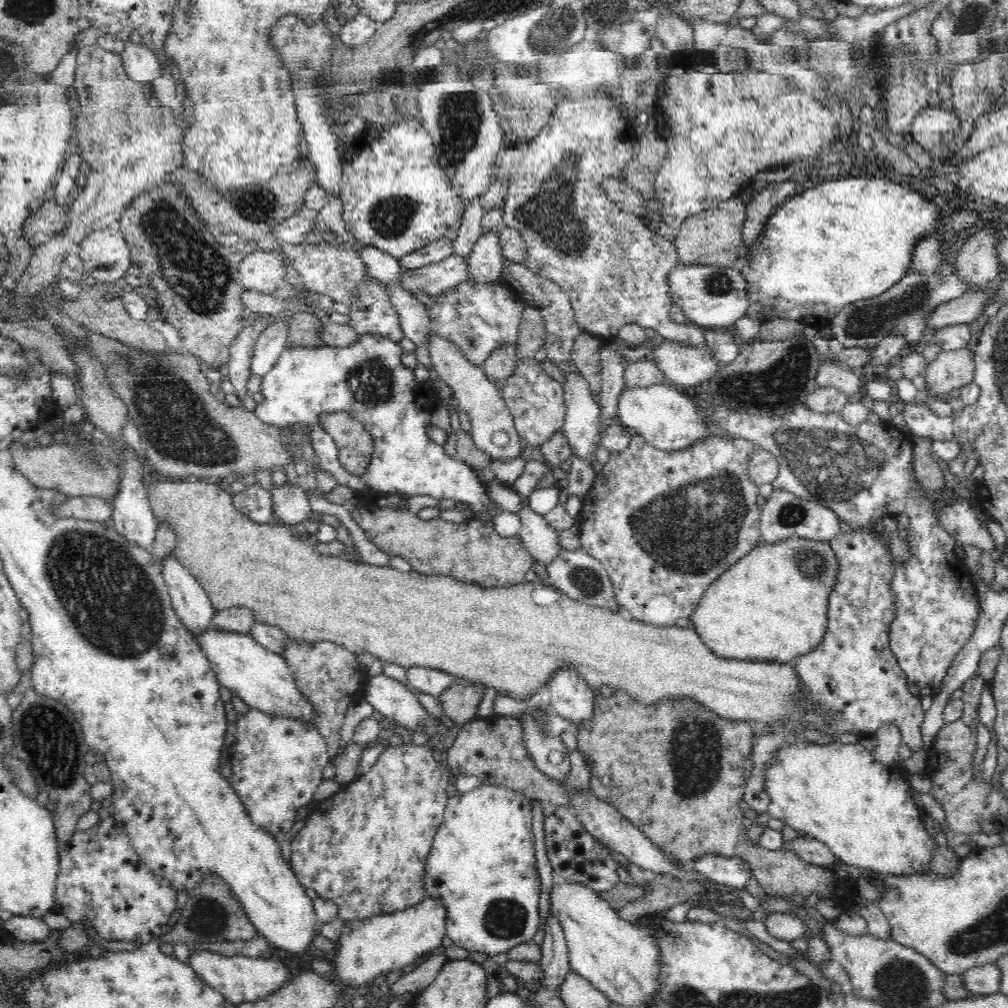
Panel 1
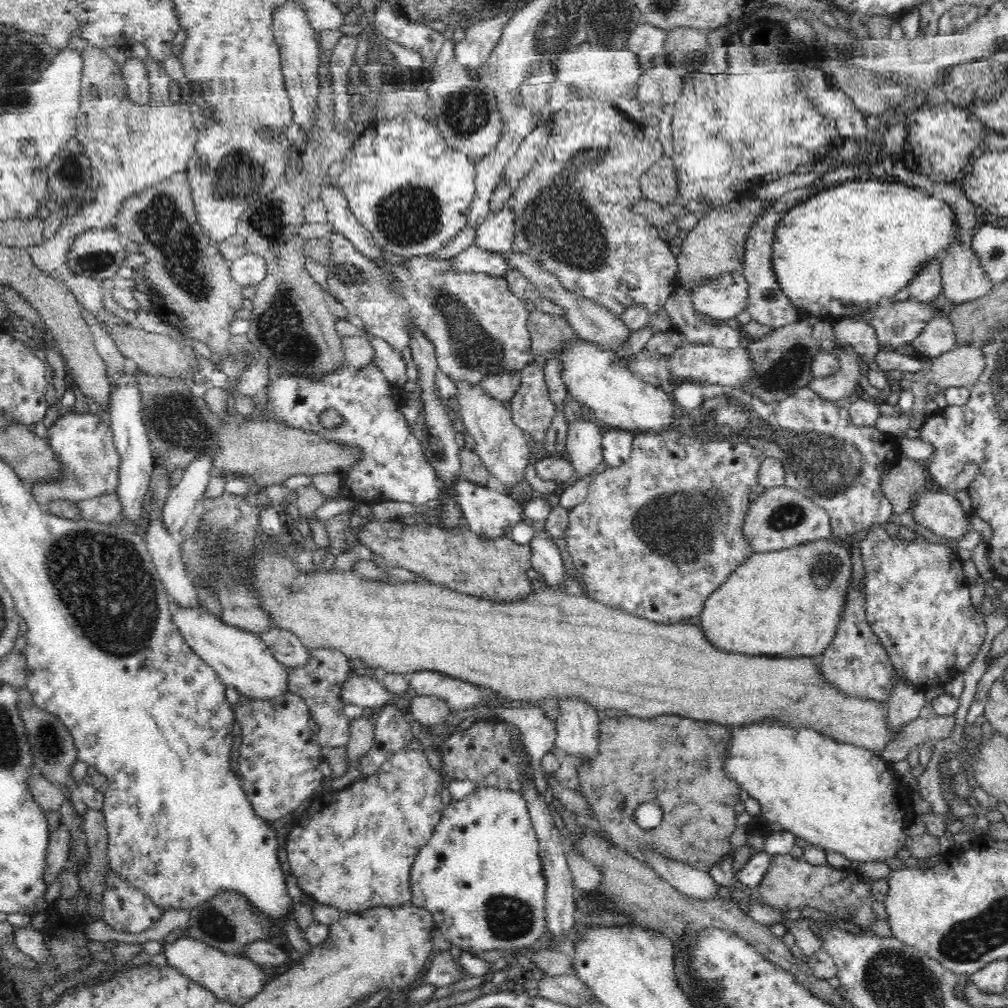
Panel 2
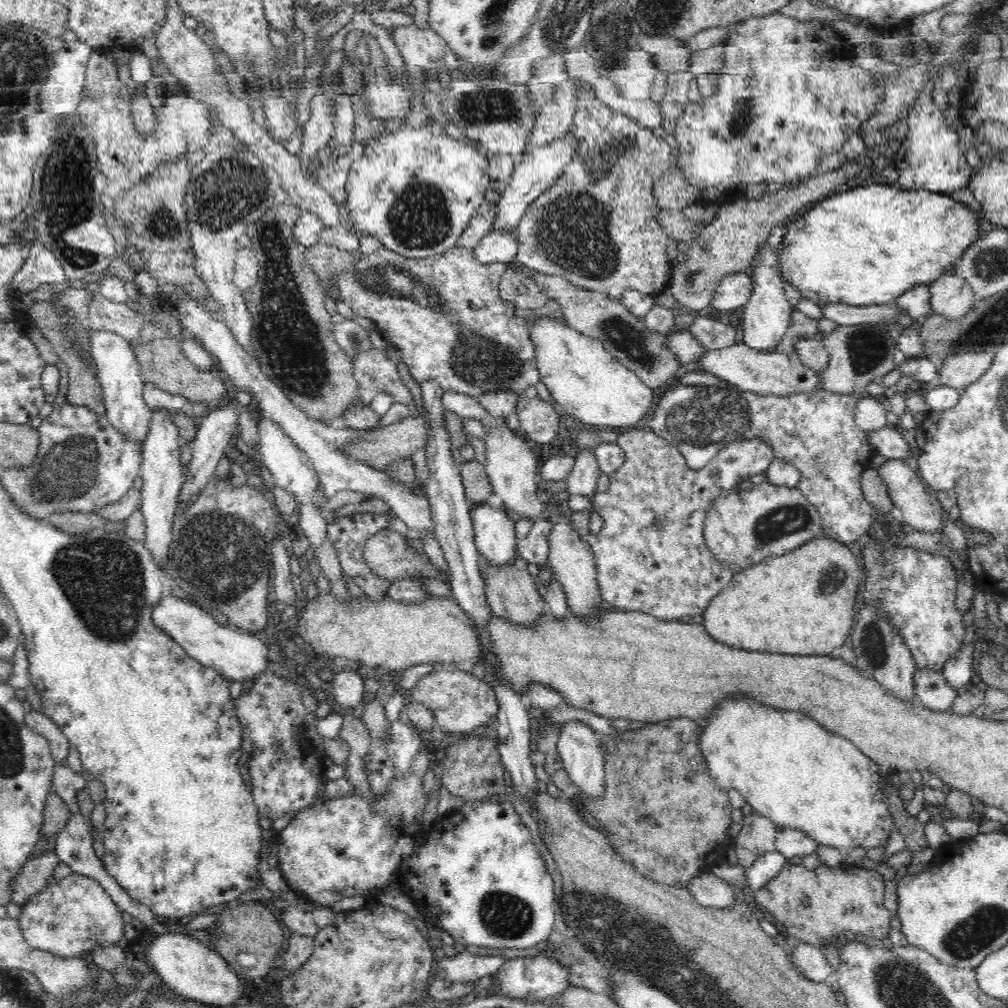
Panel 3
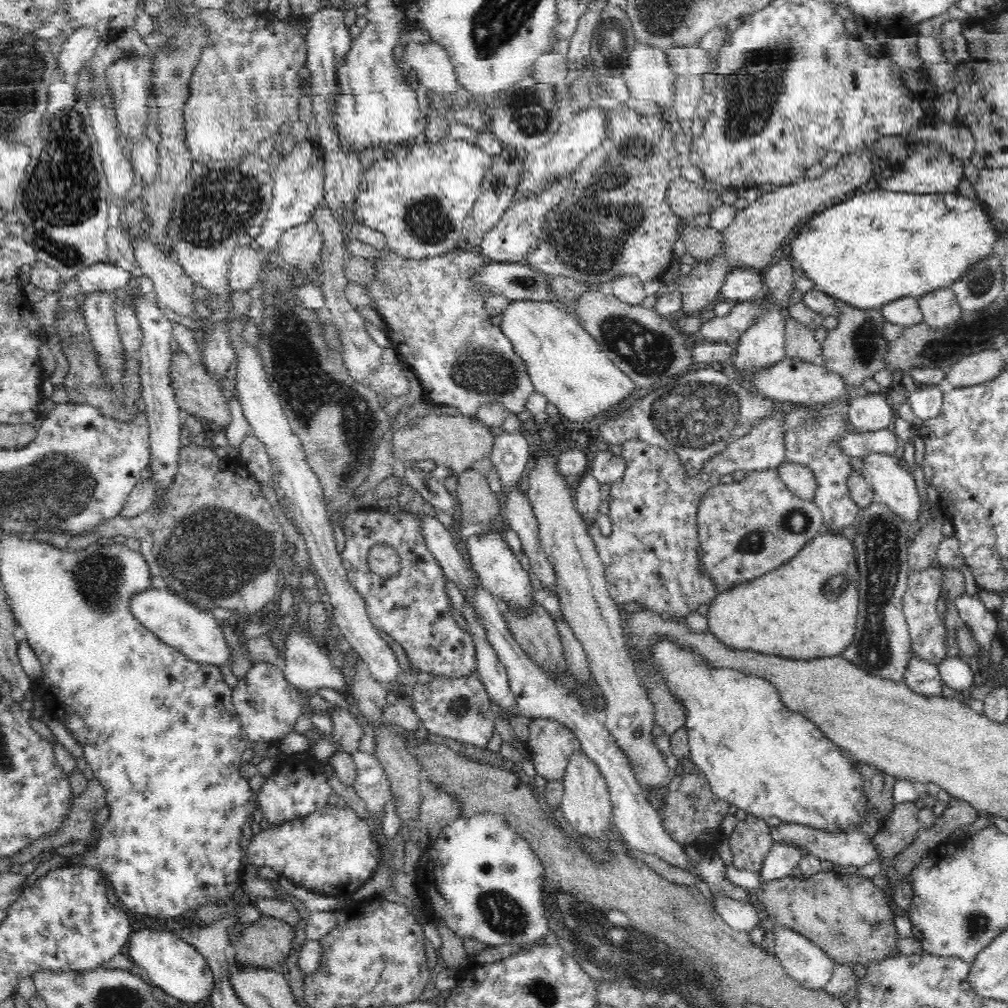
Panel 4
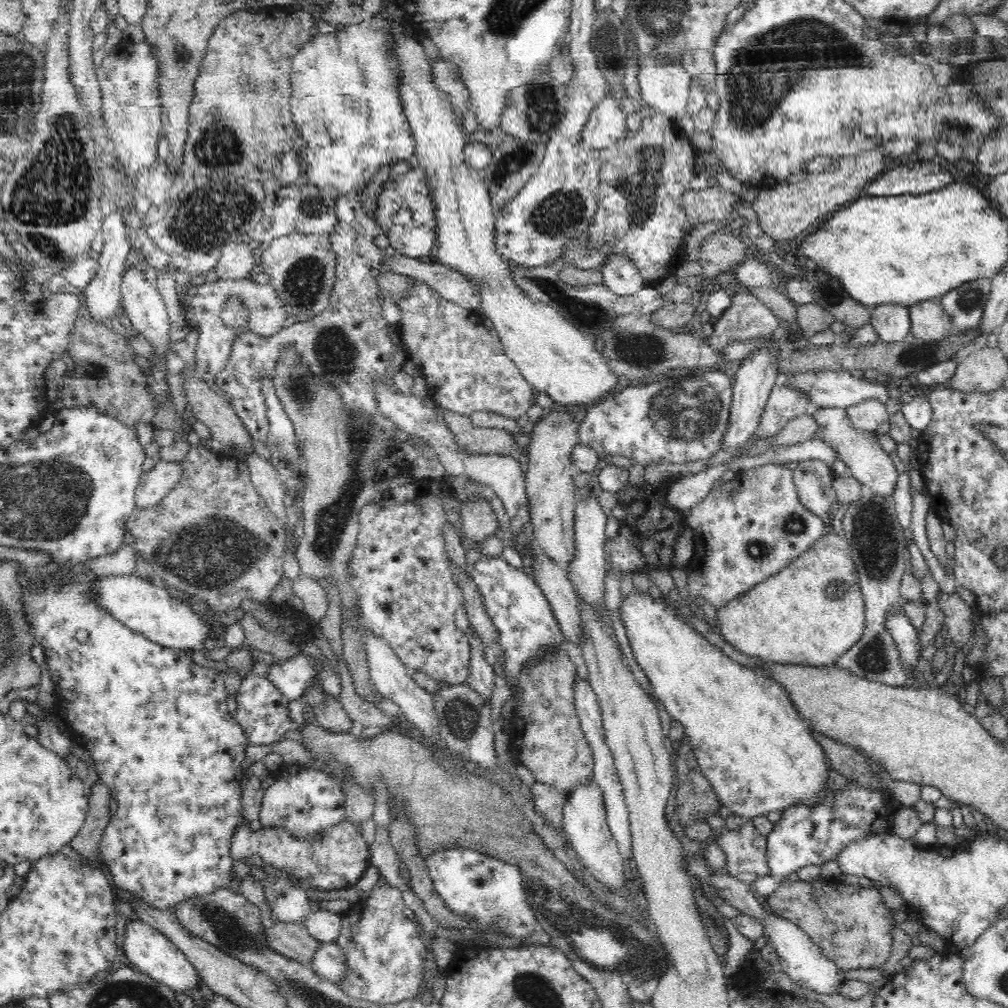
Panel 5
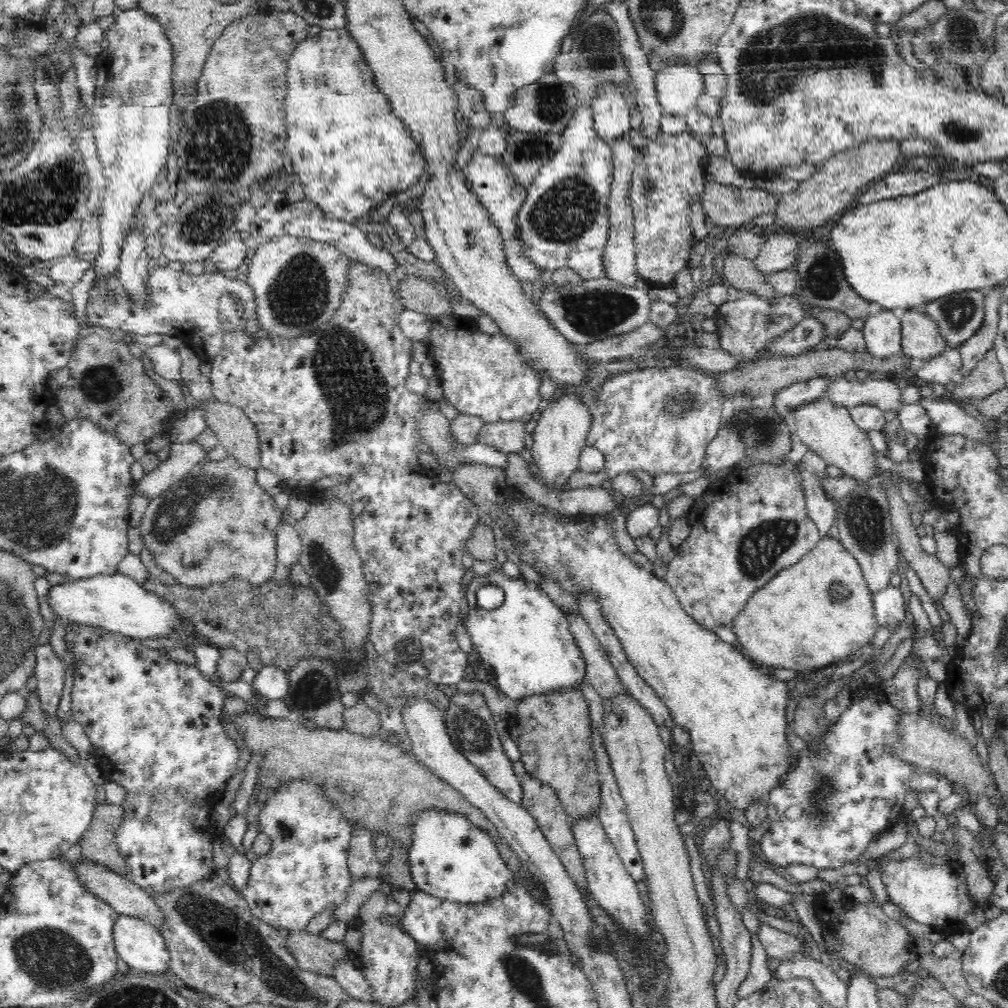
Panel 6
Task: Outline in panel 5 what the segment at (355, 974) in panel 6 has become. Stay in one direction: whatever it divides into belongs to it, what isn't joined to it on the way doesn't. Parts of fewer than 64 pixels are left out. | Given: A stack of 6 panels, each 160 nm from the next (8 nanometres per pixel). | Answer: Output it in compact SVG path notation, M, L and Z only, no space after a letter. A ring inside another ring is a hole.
M337 942L322 943L311 968L322 978L340 985L347 975L346 953Z

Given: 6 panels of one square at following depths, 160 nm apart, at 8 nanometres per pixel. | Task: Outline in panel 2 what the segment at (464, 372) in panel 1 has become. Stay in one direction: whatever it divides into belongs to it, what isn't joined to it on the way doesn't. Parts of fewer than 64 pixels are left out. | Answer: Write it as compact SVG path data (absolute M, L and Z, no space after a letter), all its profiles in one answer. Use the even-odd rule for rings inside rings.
M466 382L457 385L461 420L468 434L477 442L475 453L488 469L490 476L494 476L502 483L504 487L502 494L514 497L513 491L518 484L526 481L526 468L531 459L528 437L514 424L511 412L506 409L506 405L482 393L480 385L468 385Z

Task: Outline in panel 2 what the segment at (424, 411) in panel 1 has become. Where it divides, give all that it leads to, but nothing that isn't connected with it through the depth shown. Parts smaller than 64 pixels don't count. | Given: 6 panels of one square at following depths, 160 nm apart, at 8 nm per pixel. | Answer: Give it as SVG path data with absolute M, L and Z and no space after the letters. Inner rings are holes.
M374 363L363 369L343 366L321 381L310 381L306 376L280 375L272 378L267 388L267 412L271 410L271 414L287 426L318 433L338 444L359 446L363 450L361 461L344 475L344 490L361 502L382 500L384 496L384 500L426 507L426 502L439 495L441 482L422 453L419 436L410 432L400 411L402 401L394 401L393 387ZM328 409L334 409L342 417L342 424L332 428L322 426L320 416ZM462 478L456 482L454 491L456 491L455 498L463 510L470 531L486 541L510 536L512 528L523 520L523 499L517 496L500 494L485 486L471 484Z

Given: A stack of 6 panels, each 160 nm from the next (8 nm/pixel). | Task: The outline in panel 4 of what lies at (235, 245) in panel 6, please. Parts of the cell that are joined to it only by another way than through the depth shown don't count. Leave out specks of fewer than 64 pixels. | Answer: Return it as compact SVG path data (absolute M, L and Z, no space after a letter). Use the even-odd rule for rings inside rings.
M238 246L230 258L229 284L232 291L248 291L261 274L263 260L256 247Z

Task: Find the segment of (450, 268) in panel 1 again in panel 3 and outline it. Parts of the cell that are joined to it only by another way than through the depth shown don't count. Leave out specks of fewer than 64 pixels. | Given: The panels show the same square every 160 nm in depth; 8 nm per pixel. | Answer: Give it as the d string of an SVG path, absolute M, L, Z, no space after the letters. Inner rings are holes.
M518 227L516 229L494 229L476 246L474 255L478 262L486 265L511 263L518 256Z

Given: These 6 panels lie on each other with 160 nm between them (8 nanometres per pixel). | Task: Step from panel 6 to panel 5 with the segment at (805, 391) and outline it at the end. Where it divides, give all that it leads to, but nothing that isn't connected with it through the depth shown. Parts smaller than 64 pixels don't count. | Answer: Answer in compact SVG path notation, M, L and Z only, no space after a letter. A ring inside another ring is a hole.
M778 380L770 391L760 424L761 436L774 436L794 417L810 412L813 405L808 395L789 383Z

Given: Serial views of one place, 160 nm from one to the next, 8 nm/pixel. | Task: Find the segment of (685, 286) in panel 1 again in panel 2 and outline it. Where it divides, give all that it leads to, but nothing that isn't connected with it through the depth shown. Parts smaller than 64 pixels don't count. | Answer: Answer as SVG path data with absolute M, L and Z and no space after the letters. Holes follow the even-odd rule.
M736 271L728 274L722 274L714 280L701 287L693 290L690 300L696 312L706 314L708 318L714 320L730 320L737 317L740 312L744 311L749 299L749 285L742 271Z

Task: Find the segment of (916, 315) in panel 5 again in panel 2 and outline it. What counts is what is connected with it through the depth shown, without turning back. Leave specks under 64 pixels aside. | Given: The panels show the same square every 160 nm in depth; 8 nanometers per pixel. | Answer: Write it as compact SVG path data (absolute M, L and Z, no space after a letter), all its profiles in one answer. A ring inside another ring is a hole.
M956 243L941 262L941 294L952 305L961 305L986 296L993 287L984 275L972 248Z

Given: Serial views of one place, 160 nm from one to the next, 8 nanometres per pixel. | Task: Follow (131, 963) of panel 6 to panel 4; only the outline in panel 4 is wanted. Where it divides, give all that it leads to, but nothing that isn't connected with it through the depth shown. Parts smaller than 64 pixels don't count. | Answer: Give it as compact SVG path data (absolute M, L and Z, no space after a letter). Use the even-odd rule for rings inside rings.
M150 927L134 930L130 936L128 950L131 960L146 971L149 982L166 994L181 1002L200 1002L202 998L210 996L214 986L214 975L206 957L172 930L156 931Z

